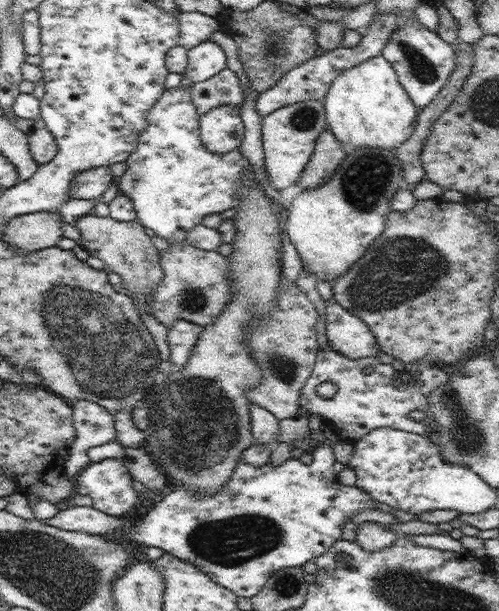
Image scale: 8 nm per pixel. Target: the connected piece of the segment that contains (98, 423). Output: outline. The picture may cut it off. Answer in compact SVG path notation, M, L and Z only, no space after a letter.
M87 399L75 400L71 404L76 440L65 464L65 475L73 480L92 463L88 449L116 441L117 434L113 415L102 405Z

